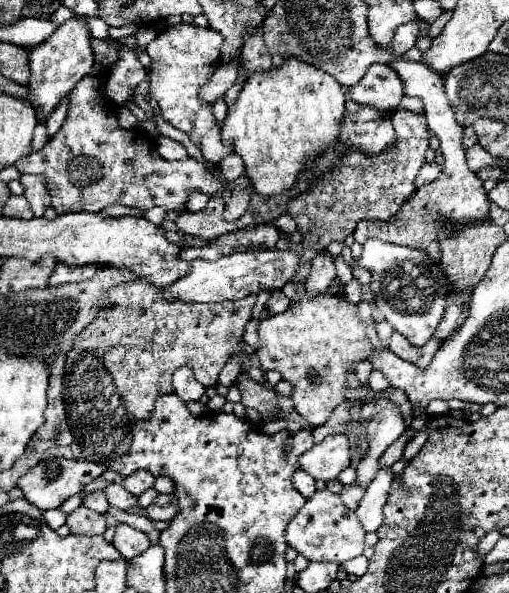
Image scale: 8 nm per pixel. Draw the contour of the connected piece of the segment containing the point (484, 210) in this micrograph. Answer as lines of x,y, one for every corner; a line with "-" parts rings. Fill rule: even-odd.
394,58
390,62
390,66
402,78
406,94
418,96
424,102
428,128
440,140
440,152
442,152
446,162
444,162
442,174
434,182
418,188
414,192
414,196
406,204
402,204
402,208
390,220
386,220
386,222
380,222
380,220
378,222
376,220
358,222
358,226
354,230
354,240
364,244
366,238
380,238
384,242
392,242
392,244
400,244
400,246
408,246
408,248
418,248
418,250
426,252
431,260
439,262
441,252
438,232
436,232
438,219
446,218
460,225
470,222
478,224
478,222
490,220
490,200
488,200
486,190
482,186
484,182
466,164
466,148
462,148
464,128
456,122
454,110
448,104
442,76
424,62
408,62
404,58

